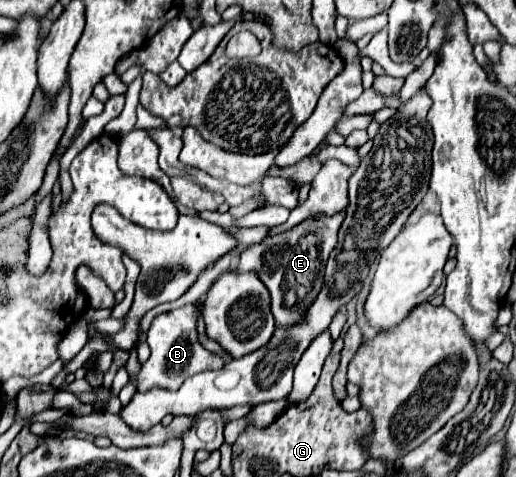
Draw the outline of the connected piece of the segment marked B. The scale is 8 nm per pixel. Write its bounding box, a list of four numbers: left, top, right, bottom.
[138,303,224,393]

